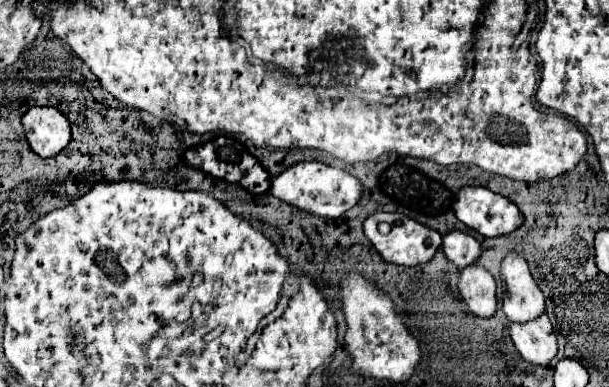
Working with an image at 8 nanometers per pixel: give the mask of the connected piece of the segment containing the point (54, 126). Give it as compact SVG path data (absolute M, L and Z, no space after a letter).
M31 107L23 115L23 131L39 157L53 157L71 139L71 127L55 107Z

